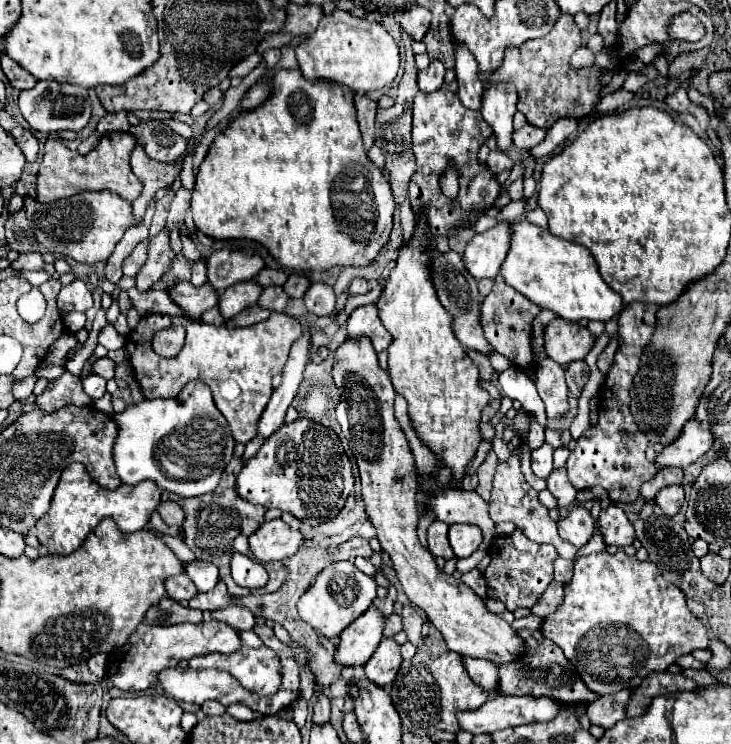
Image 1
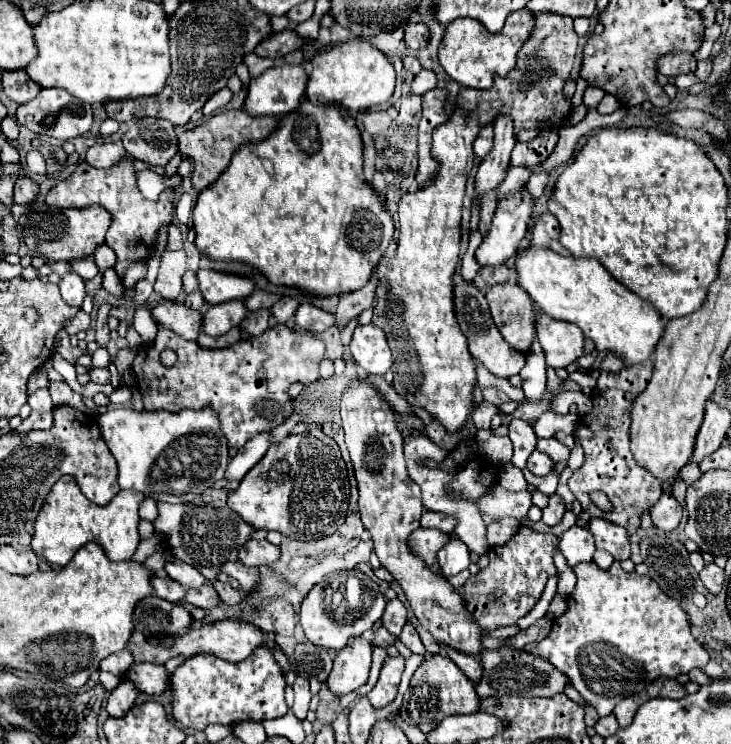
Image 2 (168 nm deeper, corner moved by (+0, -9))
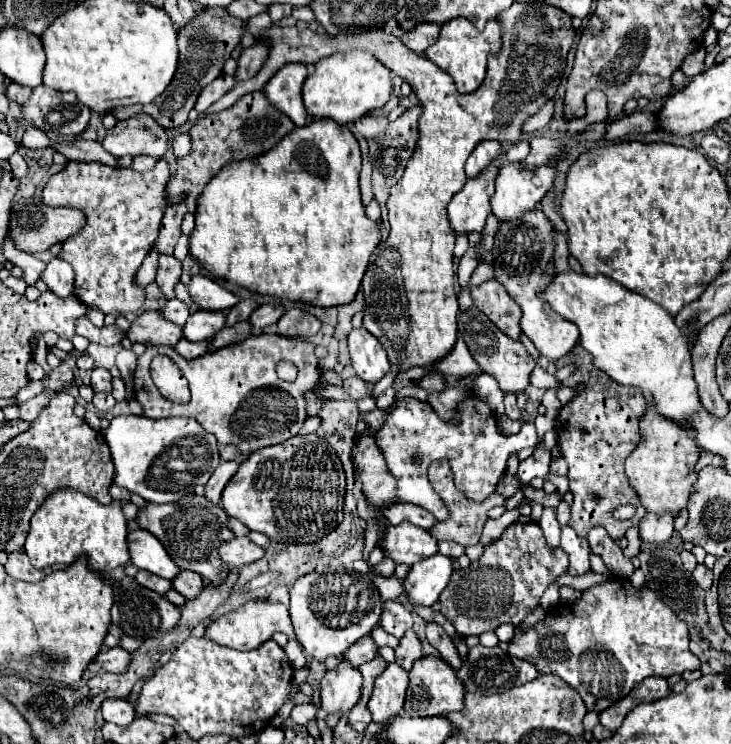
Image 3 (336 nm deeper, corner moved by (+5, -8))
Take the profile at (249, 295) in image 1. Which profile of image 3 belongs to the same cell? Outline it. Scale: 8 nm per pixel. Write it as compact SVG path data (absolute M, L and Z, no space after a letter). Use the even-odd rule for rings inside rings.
M194 312L182 326L182 334L190 342L206 340L214 336L218 330L224 328L224 314L222 312Z

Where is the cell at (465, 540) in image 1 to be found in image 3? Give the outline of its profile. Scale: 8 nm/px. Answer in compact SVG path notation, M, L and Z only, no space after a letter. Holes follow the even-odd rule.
M434 554L422 562L410 566L404 578L404 594L412 606L432 606L438 602L440 592L450 582L452 558Z

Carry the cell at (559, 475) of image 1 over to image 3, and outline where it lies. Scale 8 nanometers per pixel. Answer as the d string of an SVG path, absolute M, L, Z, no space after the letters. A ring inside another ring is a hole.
M544 508L544 514L540 518L540 528L544 532L546 544L550 548L558 548L560 546L560 524L556 520L556 510L554 508Z

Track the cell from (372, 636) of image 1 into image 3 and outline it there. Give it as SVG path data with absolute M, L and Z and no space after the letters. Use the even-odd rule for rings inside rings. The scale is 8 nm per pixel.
M348 662L328 670L320 682L320 706L328 714L348 714L362 696L362 674Z

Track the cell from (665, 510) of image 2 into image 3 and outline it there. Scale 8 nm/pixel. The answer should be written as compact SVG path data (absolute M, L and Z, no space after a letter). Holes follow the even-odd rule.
M648 512L642 522L638 524L640 528L640 540L646 544L664 544L672 538L674 534L674 518L670 514L652 514Z

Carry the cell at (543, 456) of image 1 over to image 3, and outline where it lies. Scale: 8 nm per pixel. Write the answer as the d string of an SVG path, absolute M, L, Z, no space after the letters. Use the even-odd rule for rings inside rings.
M536 448L534 454L528 456L526 460L522 460L520 466L518 466L518 478L520 478L520 482L528 484L536 476L542 476L544 478L548 474L550 460L552 460L552 454L548 450Z

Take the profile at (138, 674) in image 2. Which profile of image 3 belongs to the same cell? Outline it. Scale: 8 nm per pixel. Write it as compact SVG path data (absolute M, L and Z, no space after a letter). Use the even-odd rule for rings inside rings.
M104 648L98 652L96 660L106 672L124 672L130 664L130 652L126 652L124 648Z

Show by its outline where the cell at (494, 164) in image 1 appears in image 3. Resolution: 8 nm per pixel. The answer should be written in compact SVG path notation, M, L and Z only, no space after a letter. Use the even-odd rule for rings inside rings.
M520 140L520 142L516 142L516 144L510 146L510 150L506 152L506 158L514 160L514 162L520 162L520 160L524 160L528 156L528 152L530 152L528 140Z

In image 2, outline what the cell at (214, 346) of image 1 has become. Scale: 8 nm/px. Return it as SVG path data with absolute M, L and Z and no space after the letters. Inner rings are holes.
M275 325L259 337L241 339L225 349L203 349L195 341L179 339L179 335L171 335L171 331L159 327L151 347L139 347L133 361L133 375L147 411L201 409L209 403L219 413L229 445L241 449L253 435L283 423L293 411L287 387L297 381L315 381L323 357L325 345L321 339L307 331L289 329L287 325ZM163 349L177 353L179 359L173 367L161 363L159 353Z

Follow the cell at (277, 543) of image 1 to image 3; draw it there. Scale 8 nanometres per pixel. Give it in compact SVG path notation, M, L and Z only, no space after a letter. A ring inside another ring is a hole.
M234 538L230 542L222 542L222 546L218 548L218 554L224 564L232 568L240 568L244 564L260 560L264 556L264 548L256 546L248 538Z

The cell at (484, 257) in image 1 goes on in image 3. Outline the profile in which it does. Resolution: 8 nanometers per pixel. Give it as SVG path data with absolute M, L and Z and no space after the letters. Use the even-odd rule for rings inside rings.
M504 160L496 178L496 194L492 196L492 212L498 220L514 220L538 206L542 196L552 188L554 166L538 166L528 170L522 162Z

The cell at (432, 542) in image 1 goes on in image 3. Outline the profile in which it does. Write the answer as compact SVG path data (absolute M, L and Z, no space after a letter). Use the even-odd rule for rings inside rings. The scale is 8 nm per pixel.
M410 522L398 526L388 526L380 538L380 548L396 564L412 566L420 560L426 560L438 552L436 540L422 528L416 528Z

